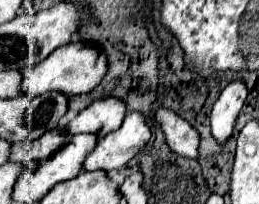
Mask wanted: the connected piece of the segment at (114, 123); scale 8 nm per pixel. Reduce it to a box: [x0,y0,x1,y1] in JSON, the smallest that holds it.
[65,96,127,138]

